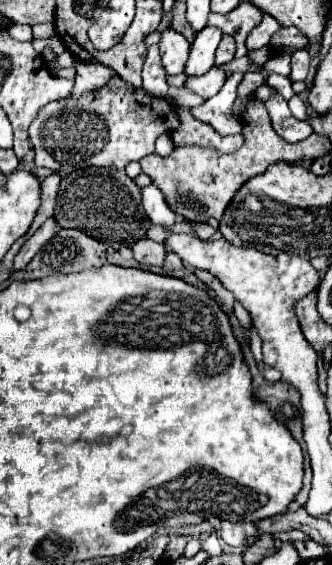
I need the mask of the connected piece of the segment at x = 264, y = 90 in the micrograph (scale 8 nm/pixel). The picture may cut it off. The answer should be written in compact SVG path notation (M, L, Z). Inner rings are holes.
M261 86L257 88L257 92L253 94L253 98L261 98L267 106L267 112L271 116L271 124L275 128L275 132L287 140L287 142L301 142L305 138L309 138L313 134L313 128L307 122L297 120L287 102L281 98L281 94L273 92L269 86Z

